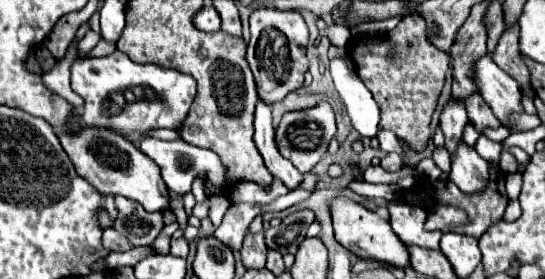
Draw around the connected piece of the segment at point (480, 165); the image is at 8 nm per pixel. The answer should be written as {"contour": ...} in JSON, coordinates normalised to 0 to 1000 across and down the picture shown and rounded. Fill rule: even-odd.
{"contour":[[[850,505],[842,513],[842,534],[831,563],[831,599],[824,642],[853,692],[853,699],[875,699],[890,685],[897,656],[897,591],[890,570],[879,563],[879,548],[868,527],[857,527]]]}

